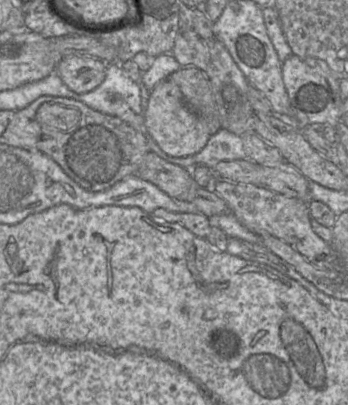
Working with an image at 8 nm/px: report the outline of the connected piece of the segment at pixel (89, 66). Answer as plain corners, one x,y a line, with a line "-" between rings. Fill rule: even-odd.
67,56
57,64
55,72
65,85
78,94
97,88
105,79
107,63
86,56

